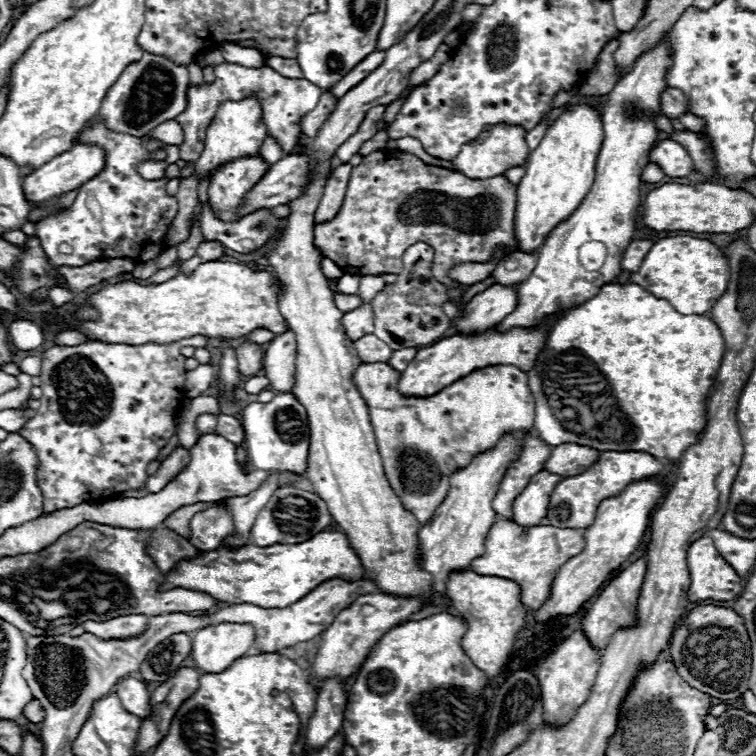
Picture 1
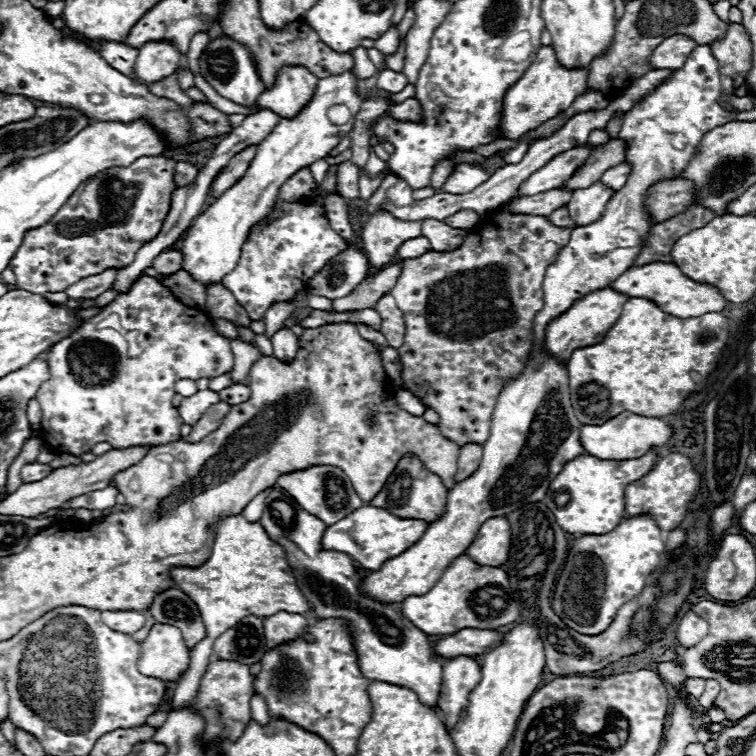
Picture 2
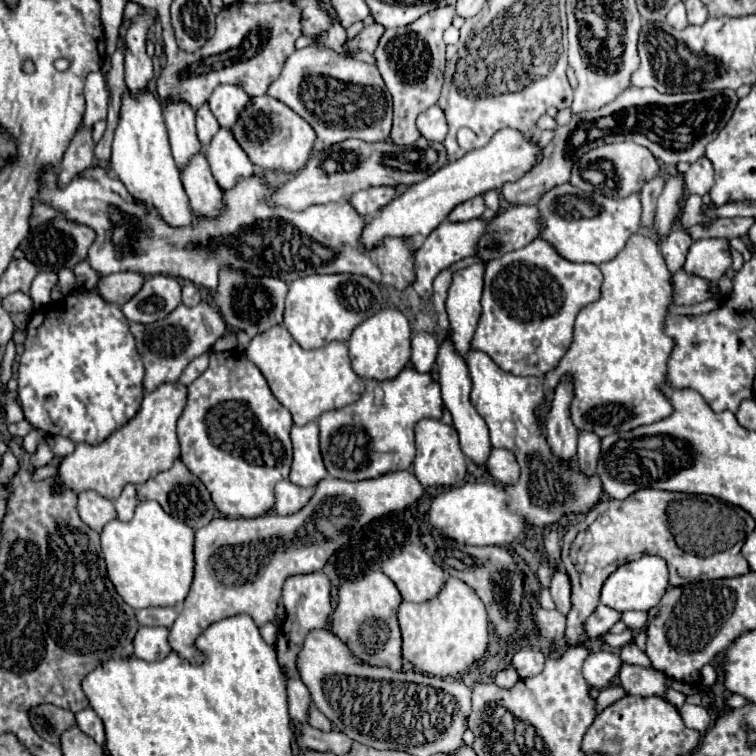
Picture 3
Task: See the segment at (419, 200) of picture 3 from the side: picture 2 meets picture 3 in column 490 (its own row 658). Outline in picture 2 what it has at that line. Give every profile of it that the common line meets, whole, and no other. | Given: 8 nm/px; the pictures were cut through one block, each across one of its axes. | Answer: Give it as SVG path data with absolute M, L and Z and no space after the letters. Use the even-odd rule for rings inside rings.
M154 624L142 642L138 670L152 678L176 680L190 664L190 650L176 626Z

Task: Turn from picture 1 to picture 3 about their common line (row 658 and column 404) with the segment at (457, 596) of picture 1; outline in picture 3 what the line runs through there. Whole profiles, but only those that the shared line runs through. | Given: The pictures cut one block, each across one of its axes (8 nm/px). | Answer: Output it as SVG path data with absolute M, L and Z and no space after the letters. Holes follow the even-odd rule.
M400 470L390 472L388 476L380 476L376 480L362 482L346 482L338 478L324 478L316 486L310 502L296 514L280 516L266 514L258 518L214 518L208 526L196 530L194 536L194 580L190 592L182 604L182 610L170 628L170 646L174 652L180 652L186 660L196 660L196 648L192 648L192 640L204 632L212 622L222 618L230 618L236 614L250 614L258 626L274 622L276 606L280 602L282 584L288 576L300 572L318 572L324 568L328 558L350 540L364 524L372 522L390 512L400 512L414 504L424 494L422 484L416 480L412 472Z

